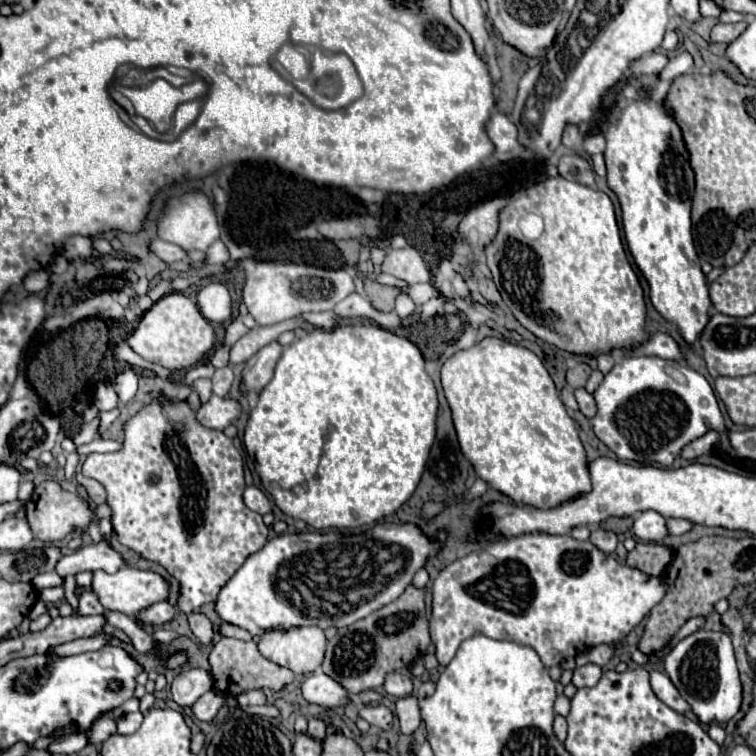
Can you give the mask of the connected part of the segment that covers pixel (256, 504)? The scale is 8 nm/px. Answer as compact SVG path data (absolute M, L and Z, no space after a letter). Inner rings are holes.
M246 487L246 491L244 491L244 503L246 503L252 511L256 511L256 513L260 513L260 515L272 513L272 507L270 507L268 497L266 497L258 487Z

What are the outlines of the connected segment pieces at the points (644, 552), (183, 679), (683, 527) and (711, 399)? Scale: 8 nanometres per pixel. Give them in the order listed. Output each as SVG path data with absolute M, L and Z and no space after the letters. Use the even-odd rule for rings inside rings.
M638 541L636 547L626 557L628 567L640 569L648 575L660 575L670 561L672 561L672 551L670 549L666 549L664 545L642 543L642 541Z
M188 669L174 677L172 681L172 697L180 707L194 705L206 691L214 687L214 679L204 669Z
M670 519L670 521L668 521L670 535L684 535L684 533L688 533L692 527L694 527L694 523L688 521L688 519Z
M624 357L594 391L594 399L598 405L598 413L592 419L594 433L618 455L620 461L638 461L646 465L658 463L670 467L686 443L702 437L708 429L724 431L724 419L710 383L688 365L660 357Z

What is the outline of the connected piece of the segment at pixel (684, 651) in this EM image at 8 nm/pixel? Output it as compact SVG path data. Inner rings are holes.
M700 629L684 637L664 657L664 669L702 723L726 723L740 711L742 683L738 677L734 649L728 633Z

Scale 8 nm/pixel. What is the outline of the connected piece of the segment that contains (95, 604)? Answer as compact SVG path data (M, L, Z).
M84 591L78 595L78 609L74 609L74 615L100 615L104 613L104 607L100 605L98 597L90 591Z

